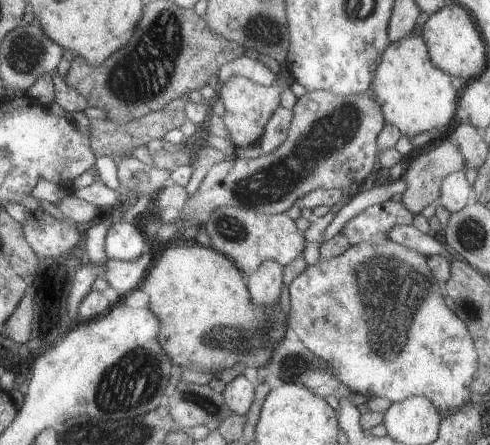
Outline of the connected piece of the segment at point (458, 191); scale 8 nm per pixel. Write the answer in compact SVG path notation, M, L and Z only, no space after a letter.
M465 169L448 174L441 183L438 205L451 214L460 211L474 197L474 187L466 180Z

